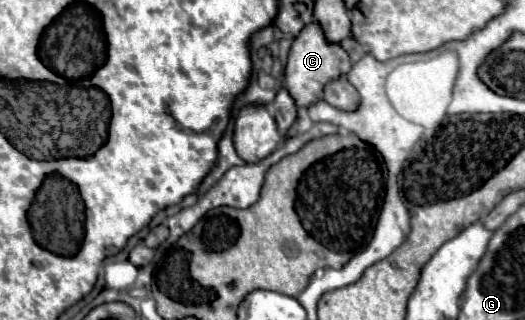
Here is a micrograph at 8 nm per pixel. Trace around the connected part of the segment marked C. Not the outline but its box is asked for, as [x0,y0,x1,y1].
[285,23,351,107]

